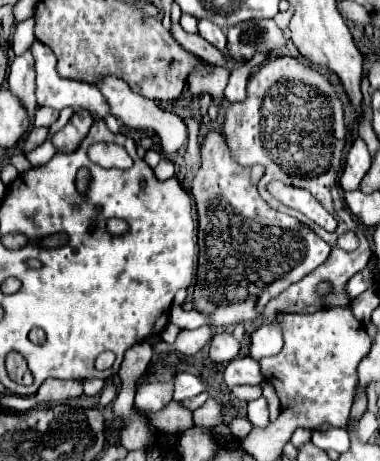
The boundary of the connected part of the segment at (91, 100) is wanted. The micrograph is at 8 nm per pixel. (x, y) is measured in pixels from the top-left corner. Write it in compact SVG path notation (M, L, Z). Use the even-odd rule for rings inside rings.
M36 40L32 44L32 56L34 56L34 62L36 62L36 102L38 102L38 106L48 106L48 108L54 108L54 110L72 108L74 112L88 110L92 116L98 116L98 118L110 116L108 102L94 84L62 78L56 72L56 56L54 56L54 52L50 48L46 48L42 42Z

